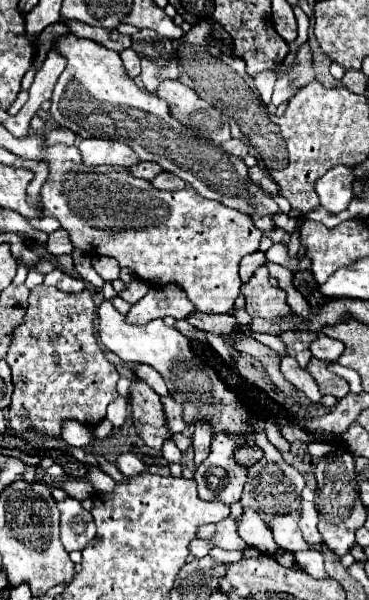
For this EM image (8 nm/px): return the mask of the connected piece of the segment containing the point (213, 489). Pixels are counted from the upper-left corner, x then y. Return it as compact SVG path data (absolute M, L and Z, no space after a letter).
M220 431L220 433L214 433L212 437L212 445L210 445L210 453L208 457L202 461L202 465L196 467L196 473L194 473L194 481L198 483L198 493L204 501L222 501L224 505L232 505L236 501L240 501L240 495L242 495L242 489L244 489L244 483L246 483L246 477L248 477L248 467L244 465L238 465L236 459L234 459L234 451L246 443L246 437L244 435L230 435L226 431Z

